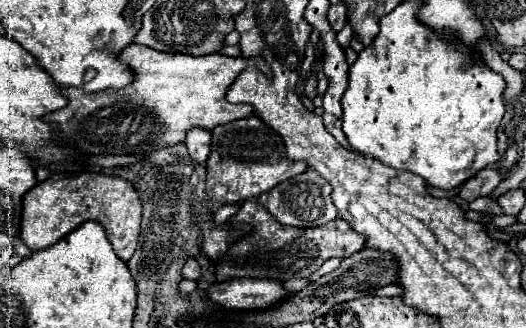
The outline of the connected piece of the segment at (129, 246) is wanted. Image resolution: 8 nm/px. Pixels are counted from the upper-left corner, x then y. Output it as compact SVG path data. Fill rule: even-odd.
M80 172L78 176L54 174L48 180L36 184L22 198L22 222L18 238L32 250L44 250L88 220L100 222L108 234L108 240L120 260L128 262L136 250L140 234L142 204L132 184L104 174Z

